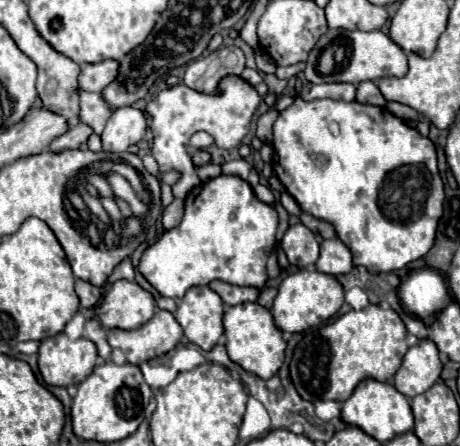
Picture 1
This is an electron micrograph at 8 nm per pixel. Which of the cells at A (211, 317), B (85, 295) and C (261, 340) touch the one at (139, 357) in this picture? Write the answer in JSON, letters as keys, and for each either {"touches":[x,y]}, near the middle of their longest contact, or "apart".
{"A":{"touches":[180,324]},"B":"apart","C":"apart"}

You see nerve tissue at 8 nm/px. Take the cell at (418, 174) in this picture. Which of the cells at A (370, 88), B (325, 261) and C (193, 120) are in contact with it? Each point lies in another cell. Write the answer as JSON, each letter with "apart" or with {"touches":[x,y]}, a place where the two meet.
{"A":{"touches":[369,103]},"B":{"touches":[348,248]},"C":"apart"}

